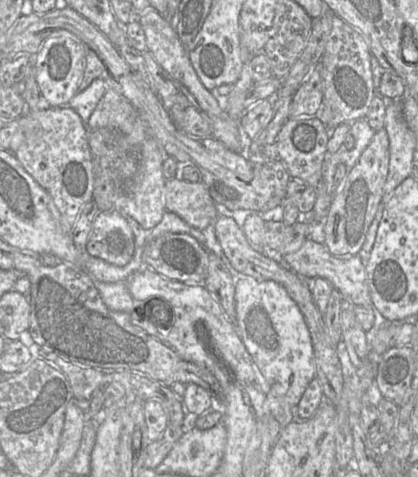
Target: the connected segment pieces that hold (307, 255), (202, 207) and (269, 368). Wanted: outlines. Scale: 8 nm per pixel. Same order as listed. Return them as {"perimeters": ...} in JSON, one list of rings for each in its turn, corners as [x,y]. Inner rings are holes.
{"perimeters":[[[[308,238],[297,251],[282,255],[279,262],[304,279],[325,278],[333,288],[339,290],[342,297],[347,298],[355,305],[372,305],[365,263],[362,262],[358,254],[335,256],[329,252],[324,243]]],[[[175,176],[165,179],[163,201],[166,211],[175,213],[201,231],[218,215],[218,209],[202,181],[190,182]]],[[[244,275],[235,281],[235,328],[253,362],[269,385],[280,384],[291,406],[297,406],[308,384],[316,376],[314,351],[310,332],[298,305],[286,289],[272,280],[257,280]]]]}

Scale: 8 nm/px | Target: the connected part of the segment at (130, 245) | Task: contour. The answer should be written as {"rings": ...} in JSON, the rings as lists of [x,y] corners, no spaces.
{"rings":[[[119,210],[99,211],[85,245],[86,255],[115,266],[124,266],[135,250],[133,232]]]}

